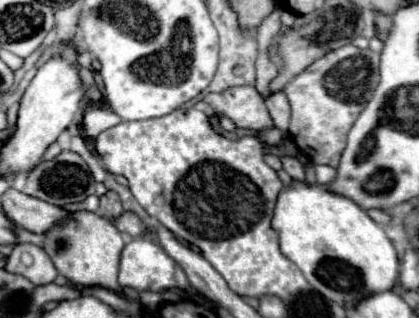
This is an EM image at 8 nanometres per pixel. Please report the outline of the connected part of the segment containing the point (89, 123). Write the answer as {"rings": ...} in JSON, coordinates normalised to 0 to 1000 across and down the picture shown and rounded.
{"rings":[[[217,336],[203,349],[198,381],[193,381],[193,406],[208,431],[232,431],[236,418],[246,418],[251,406],[279,393],[289,374],[251,336]]]}

